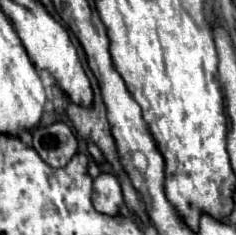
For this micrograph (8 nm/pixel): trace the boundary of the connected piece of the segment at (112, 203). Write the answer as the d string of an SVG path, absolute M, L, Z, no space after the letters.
M99 173L93 179L93 205L101 213L115 215L123 203L121 185L113 173Z

